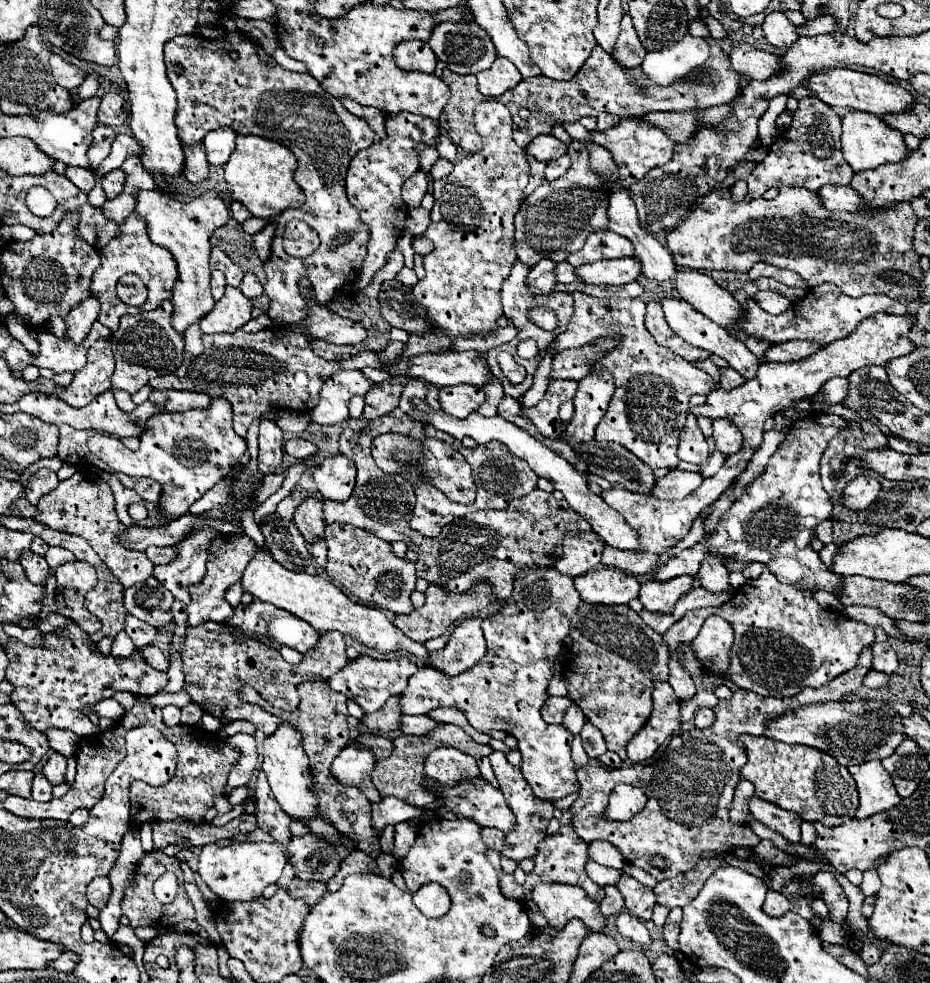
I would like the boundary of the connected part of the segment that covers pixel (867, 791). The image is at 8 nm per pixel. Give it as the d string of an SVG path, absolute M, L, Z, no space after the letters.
M871 760L859 766L849 766L859 792L859 808L855 818L867 818L877 812L889 810L901 802L889 772L879 760Z

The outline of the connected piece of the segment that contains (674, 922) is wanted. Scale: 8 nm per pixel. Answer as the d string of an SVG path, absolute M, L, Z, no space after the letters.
M673 908L665 926L663 926L663 938L665 942L677 952L679 944L677 944L677 936L679 936L679 924L681 924L681 908Z

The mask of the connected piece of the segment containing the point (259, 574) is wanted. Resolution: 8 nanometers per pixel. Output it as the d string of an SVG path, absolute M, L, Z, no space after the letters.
M257 550L255 552L255 558L245 568L245 574L243 574L241 582L243 582L243 588L247 592L251 592L255 598L259 598L263 602L269 602L273 606L279 606L279 608L291 612L293 616L299 616L301 620L309 622L319 634L329 632L329 630L337 630L337 632L341 632L345 636L351 636L355 642L377 650L379 654L405 650L407 654L419 658L427 666L433 666L427 660L427 656L429 656L427 648L423 644L413 642L411 638L407 638L399 628L395 628L385 618L385 614L379 608L369 608L369 606L353 602L335 584L331 584L323 576L309 576L309 574L289 572L287 568L279 566L269 556L267 550Z

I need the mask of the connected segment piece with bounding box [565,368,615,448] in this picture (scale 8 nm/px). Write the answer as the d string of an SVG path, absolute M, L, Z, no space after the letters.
M603 368L579 380L579 388L573 398L575 416L571 424L567 424L565 428L565 434L573 448L577 448L581 442L593 440L595 426L605 414L613 392L615 392L615 380L611 380L611 374L603 372Z

